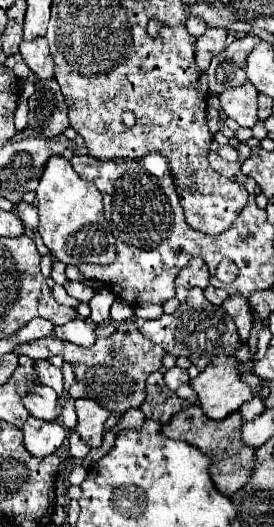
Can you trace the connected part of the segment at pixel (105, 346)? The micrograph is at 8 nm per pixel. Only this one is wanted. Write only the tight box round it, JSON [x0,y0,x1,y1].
[16,320,164,414]

